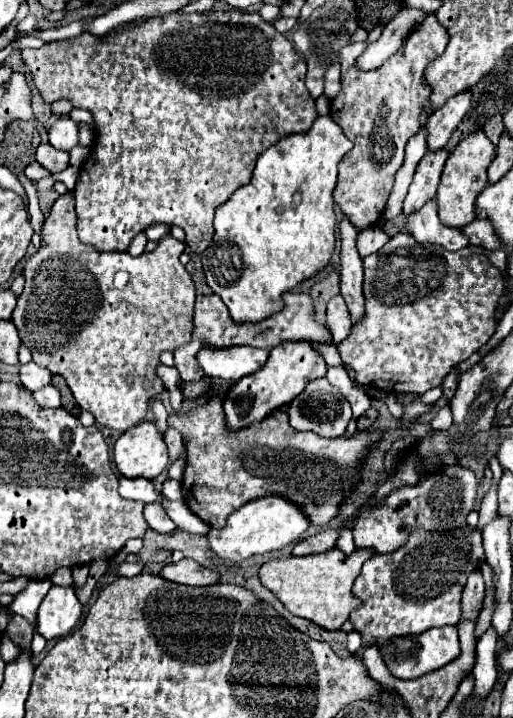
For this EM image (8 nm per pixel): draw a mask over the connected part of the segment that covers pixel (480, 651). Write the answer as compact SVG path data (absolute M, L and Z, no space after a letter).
M488 629L486 633L482 633L482 637L478 639L478 647L476 647L476 665L474 665L474 693L478 697L486 697L490 693L490 689L496 683L496 663L494 663L494 653L496 653L496 631Z

